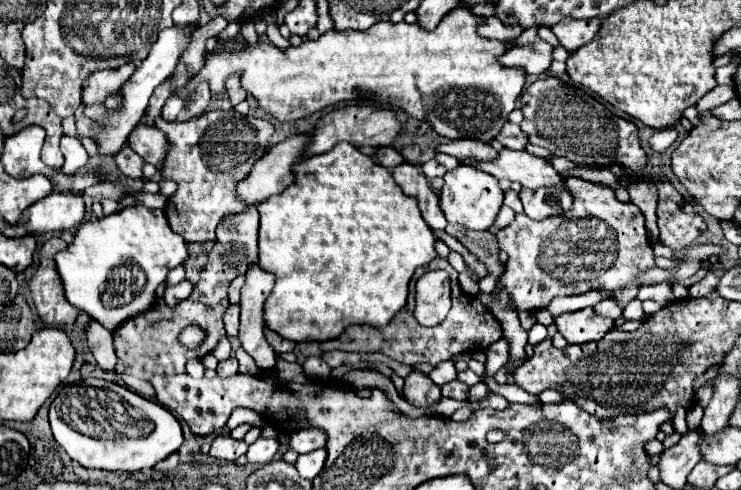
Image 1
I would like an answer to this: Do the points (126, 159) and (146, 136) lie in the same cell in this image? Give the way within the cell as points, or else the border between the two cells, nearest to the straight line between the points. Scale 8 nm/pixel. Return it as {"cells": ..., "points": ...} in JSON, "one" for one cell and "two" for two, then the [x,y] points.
{"cells":"two","points":[[127,144],[131,148],[133,148],[133,150],[136,153],[138,153],[138,155],[140,155],[142,159],[144,159],[145,163]]}

